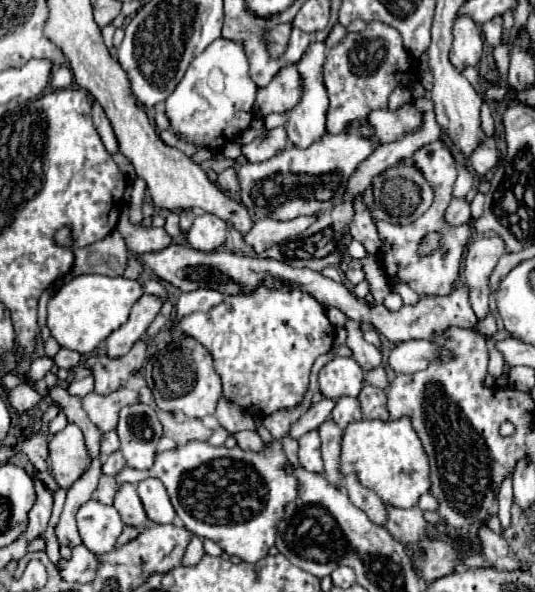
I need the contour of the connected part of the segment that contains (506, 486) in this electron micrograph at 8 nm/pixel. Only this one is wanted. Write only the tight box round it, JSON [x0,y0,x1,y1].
[497,475,513,527]

